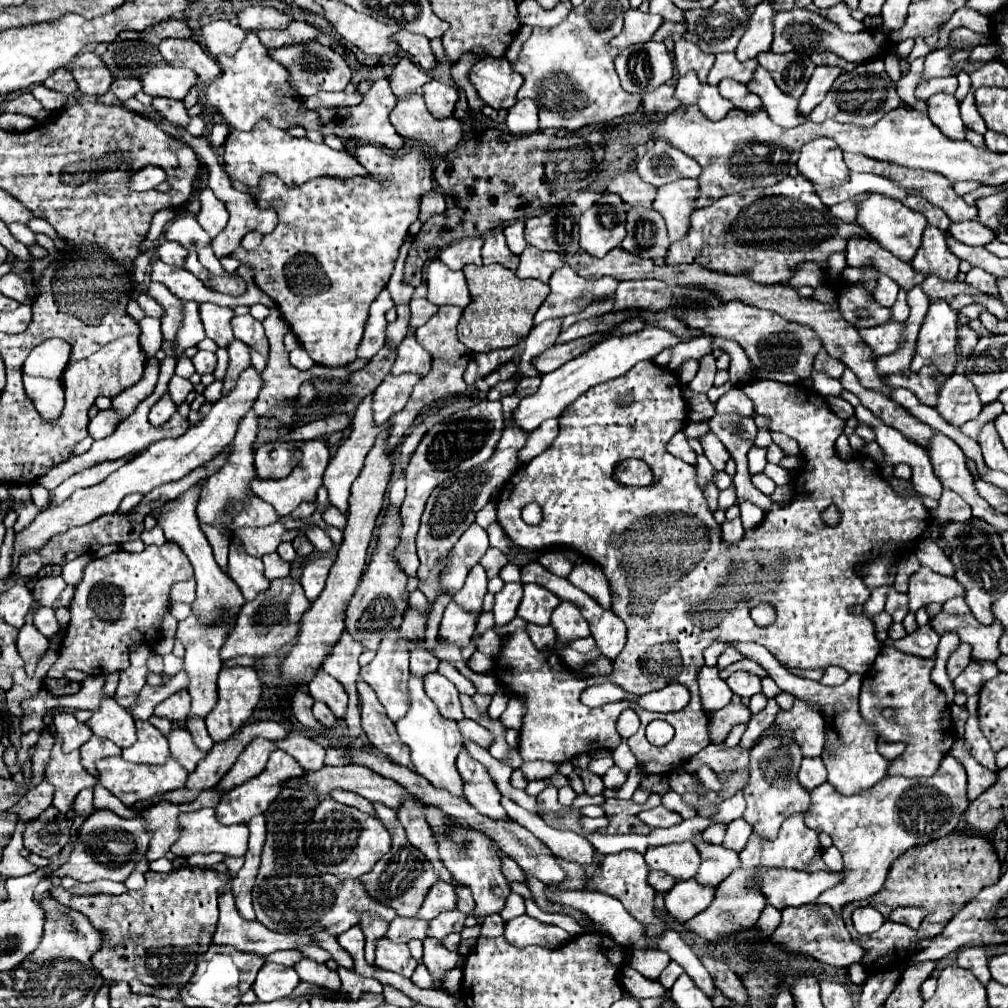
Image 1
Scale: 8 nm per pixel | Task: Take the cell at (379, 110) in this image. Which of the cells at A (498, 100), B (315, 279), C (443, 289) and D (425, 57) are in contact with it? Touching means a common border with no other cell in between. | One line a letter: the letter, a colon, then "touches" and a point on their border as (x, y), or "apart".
A: apart
B: touches (370, 142)
C: apart
D: apart

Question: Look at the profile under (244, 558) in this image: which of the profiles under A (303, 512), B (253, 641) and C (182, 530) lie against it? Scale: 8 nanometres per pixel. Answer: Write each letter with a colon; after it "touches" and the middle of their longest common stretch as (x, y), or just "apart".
A: apart
B: touches (259, 592)
C: touches (238, 587)

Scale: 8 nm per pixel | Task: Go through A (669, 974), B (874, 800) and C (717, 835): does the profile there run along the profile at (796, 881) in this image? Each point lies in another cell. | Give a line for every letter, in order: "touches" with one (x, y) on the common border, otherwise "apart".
A: apart
B: touches (831, 886)
C: apart

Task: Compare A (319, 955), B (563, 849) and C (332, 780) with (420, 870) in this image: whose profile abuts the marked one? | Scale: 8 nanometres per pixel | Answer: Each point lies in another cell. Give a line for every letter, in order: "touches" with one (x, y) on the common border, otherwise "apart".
A: apart
B: apart
C: touches (384, 804)

